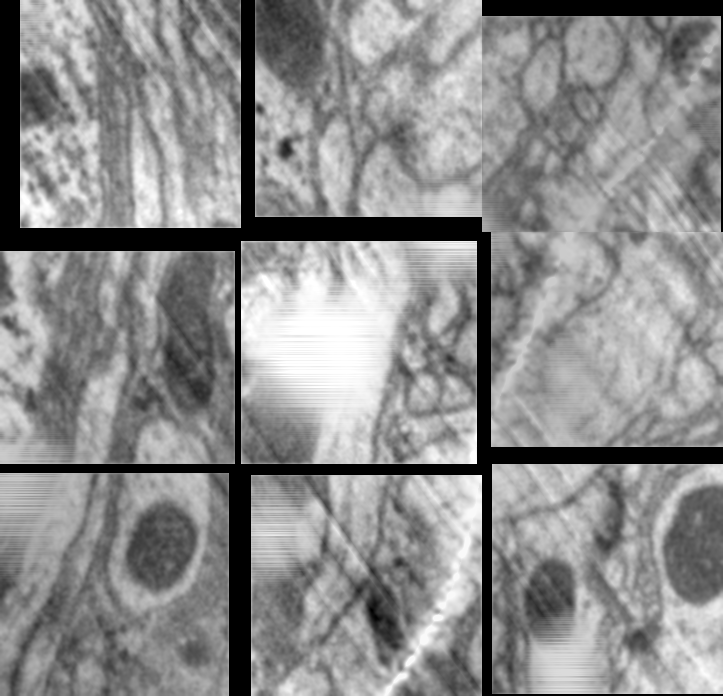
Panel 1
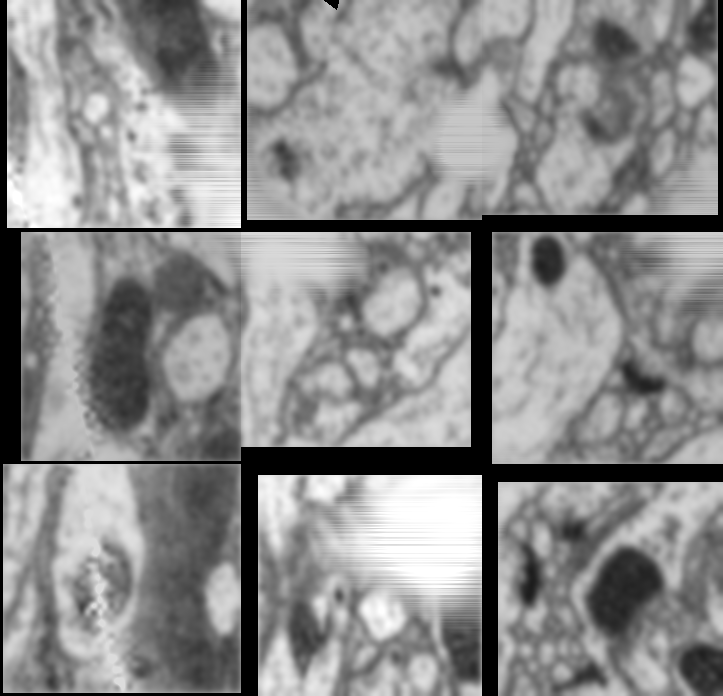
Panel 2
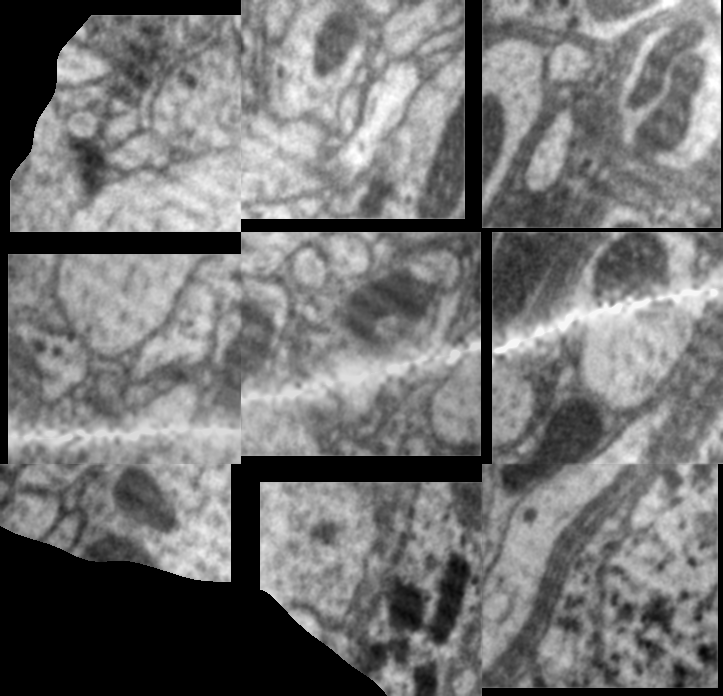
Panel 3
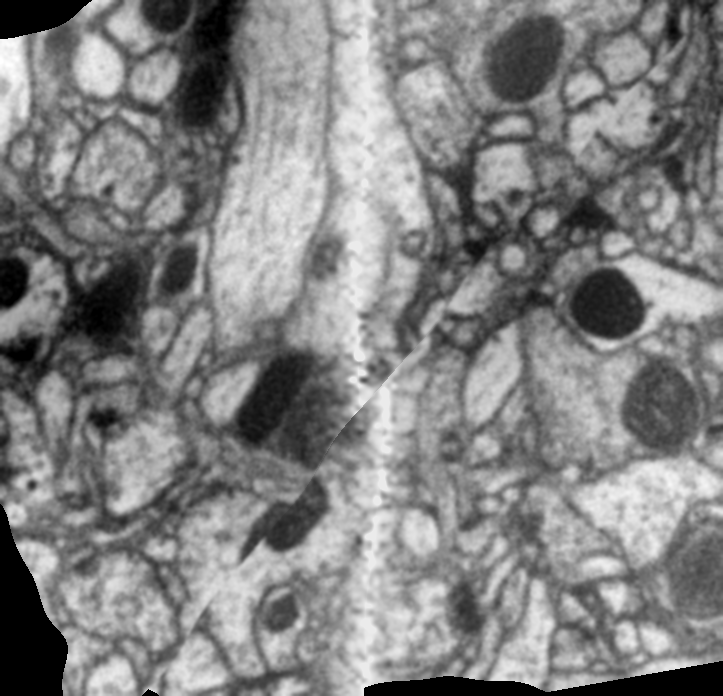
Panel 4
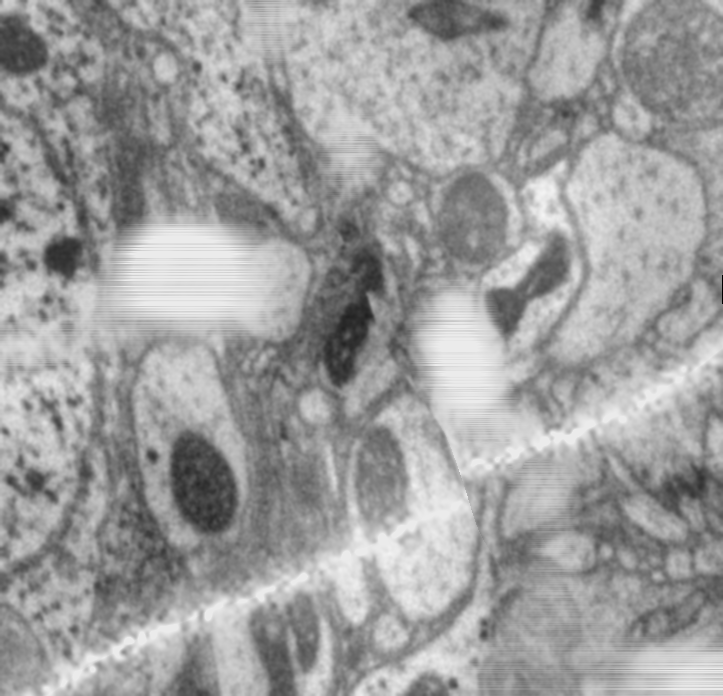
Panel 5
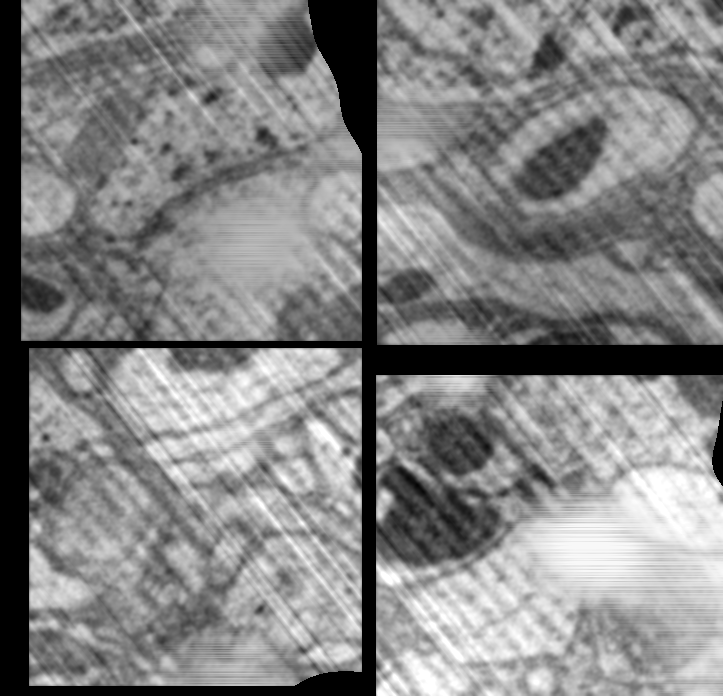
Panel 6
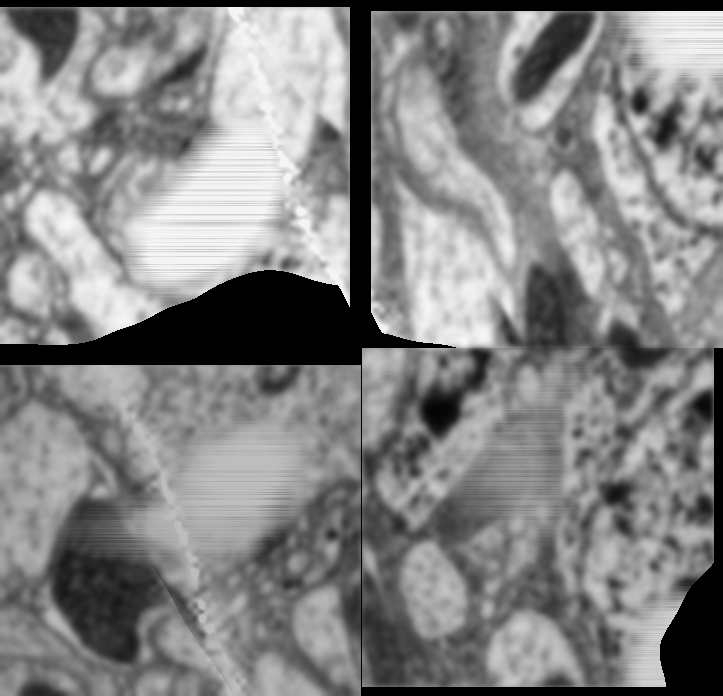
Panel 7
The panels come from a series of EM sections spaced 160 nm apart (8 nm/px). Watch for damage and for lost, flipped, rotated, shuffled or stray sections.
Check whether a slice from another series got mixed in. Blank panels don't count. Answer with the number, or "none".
4

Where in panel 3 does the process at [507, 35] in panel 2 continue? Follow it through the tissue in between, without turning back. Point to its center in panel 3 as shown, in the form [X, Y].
[26, 518]

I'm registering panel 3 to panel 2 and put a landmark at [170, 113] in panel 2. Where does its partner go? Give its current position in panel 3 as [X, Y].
[399, 643]

